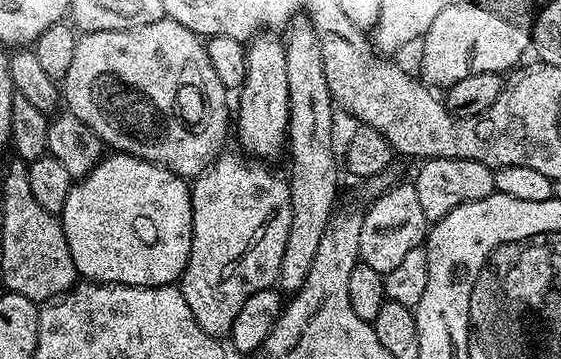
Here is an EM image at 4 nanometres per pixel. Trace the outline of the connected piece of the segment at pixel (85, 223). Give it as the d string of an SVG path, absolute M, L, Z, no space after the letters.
M125 152L105 155L88 176L73 183L58 219L70 246L70 258L74 258L77 273L85 281L161 288L163 284L175 285L186 270L192 245L192 189L185 177L154 162L128 156Z

